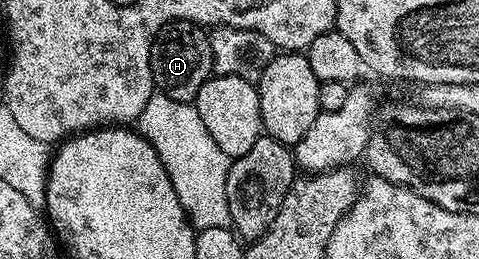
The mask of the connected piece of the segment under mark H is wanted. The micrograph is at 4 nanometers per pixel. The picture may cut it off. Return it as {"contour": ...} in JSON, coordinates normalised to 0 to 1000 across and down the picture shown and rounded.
{"contour":[[[361,77],[355,93],[342,93],[319,154],[311,266],[326,351],[349,378],[365,378],[365,394],[405,398],[418,336],[447,290],[436,124],[395,77]]]}

